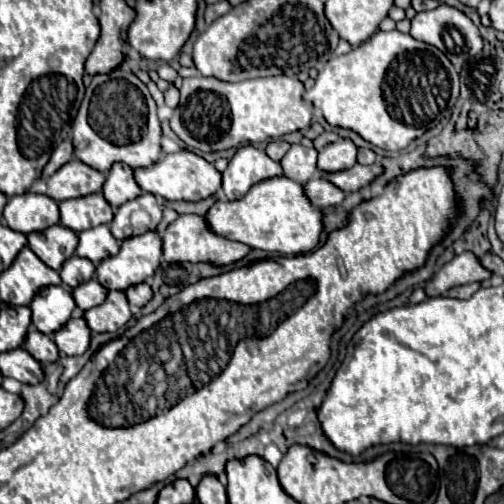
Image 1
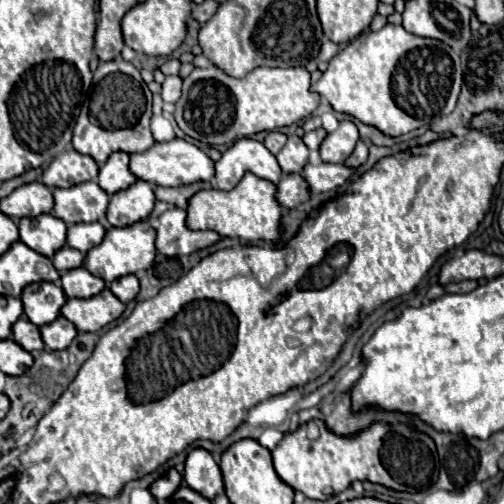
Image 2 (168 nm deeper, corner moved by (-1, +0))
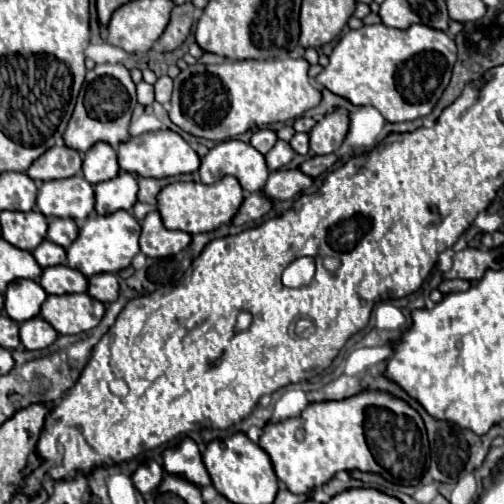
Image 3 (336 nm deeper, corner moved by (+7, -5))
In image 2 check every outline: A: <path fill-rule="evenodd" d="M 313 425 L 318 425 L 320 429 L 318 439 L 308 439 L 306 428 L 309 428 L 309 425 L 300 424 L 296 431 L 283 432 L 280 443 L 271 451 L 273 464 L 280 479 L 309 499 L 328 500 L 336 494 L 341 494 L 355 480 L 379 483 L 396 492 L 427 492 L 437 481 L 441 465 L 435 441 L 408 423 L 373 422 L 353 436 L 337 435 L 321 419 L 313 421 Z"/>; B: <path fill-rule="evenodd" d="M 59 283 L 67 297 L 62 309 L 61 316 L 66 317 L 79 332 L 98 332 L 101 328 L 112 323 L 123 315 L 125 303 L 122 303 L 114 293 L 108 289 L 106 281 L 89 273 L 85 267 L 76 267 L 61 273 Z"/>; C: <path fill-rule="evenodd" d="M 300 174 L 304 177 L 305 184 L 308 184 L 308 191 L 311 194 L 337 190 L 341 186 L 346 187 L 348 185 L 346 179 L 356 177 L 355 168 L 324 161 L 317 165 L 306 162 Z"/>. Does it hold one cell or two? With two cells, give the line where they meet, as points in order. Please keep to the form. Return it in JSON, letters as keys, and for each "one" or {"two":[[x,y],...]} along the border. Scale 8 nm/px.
{"A":"one","B":{"two":[[106,287],[86,298],[67,298]]},"C":"one"}

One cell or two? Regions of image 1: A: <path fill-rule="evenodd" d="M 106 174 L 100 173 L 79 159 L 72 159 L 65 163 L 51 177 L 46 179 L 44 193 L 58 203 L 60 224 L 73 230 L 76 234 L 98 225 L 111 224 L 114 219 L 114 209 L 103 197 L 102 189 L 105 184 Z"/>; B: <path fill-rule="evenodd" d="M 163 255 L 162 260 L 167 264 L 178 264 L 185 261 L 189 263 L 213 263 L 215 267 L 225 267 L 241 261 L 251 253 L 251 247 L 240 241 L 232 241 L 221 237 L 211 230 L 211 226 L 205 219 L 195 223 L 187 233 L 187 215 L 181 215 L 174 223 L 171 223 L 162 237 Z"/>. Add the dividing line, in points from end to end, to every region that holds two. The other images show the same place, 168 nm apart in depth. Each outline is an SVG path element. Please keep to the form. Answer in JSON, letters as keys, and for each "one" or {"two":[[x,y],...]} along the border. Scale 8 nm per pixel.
{"A":{"two":[[101,193],[93,192],[85,196],[67,198],[58,204]]},"B":"one"}

